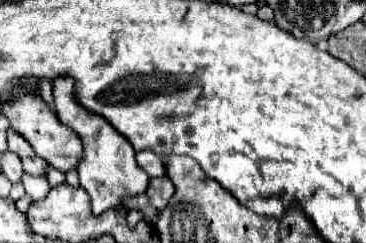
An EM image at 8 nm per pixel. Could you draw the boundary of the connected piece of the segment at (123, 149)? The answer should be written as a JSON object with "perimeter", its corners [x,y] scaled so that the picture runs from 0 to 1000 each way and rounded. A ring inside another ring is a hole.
{"perimeter":[[[158,317],[153,333],[142,333],[142,350],[148,350],[148,416],[153,416],[164,498],[180,523],[191,523],[230,597],[230,646],[213,679],[213,720],[219,720],[219,761],[251,819],[257,885],[273,885],[295,860],[328,860],[339,852],[333,819],[399,794],[410,761],[410,728],[372,671],[372,630],[350,588],[350,572],[339,572],[339,556],[328,556],[273,473],[251,473],[246,457],[235,457],[224,432],[208,424],[197,383],[202,333],[191,317]]]}

